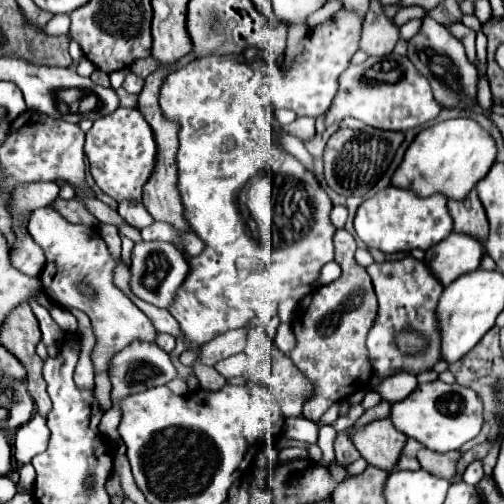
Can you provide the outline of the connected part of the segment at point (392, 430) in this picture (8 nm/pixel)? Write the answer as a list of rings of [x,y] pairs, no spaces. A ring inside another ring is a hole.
[[[391,418],[373,420],[365,426],[351,426],[349,432],[361,456],[371,466],[377,466],[387,472],[391,472],[397,464],[397,458],[407,440],[407,436],[393,426]]]

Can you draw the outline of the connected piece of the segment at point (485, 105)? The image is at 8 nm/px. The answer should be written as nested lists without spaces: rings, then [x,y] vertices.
[[[479,74],[479,90],[477,90],[477,100],[481,104],[481,108],[485,112],[489,112],[491,108],[491,96],[489,96],[489,82],[487,82],[487,76],[485,74]]]

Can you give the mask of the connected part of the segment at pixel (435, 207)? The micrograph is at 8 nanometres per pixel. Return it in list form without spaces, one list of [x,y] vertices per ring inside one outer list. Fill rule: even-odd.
[[[387,186],[385,190],[379,190],[375,196],[365,200],[357,208],[353,224],[357,238],[361,238],[367,248],[377,248],[385,254],[409,252],[413,248],[427,250],[453,232],[453,218],[449,214],[445,194],[437,192],[421,198],[413,190],[397,186]]]

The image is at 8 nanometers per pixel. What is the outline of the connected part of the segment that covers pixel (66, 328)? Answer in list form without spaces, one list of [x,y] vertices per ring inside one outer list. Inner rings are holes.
[[[51,306],[51,308],[49,308],[49,314],[51,314],[51,318],[57,322],[57,326],[59,326],[63,332],[75,334],[75,330],[77,330],[77,320],[75,320],[75,316],[73,316],[69,310],[61,310],[61,306]]]

